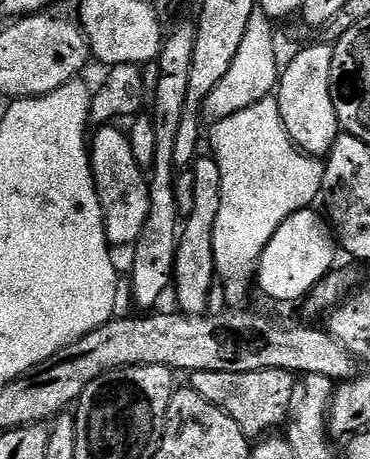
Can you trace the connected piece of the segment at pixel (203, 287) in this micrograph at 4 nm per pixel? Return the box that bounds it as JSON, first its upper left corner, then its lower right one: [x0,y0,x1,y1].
[172,157,220,315]

